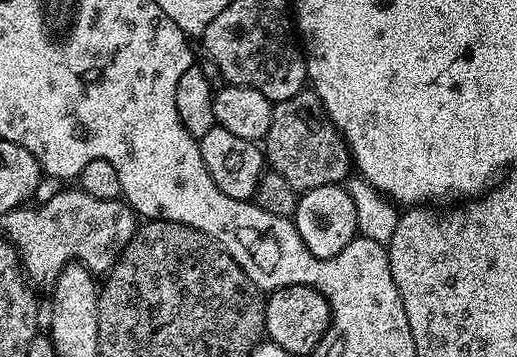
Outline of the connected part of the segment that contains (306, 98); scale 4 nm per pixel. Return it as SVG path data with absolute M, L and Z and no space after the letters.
M311 90L273 103L270 130L264 135L262 151L267 167L290 182L290 186L298 194L309 192L318 186L347 181L354 168L352 154L348 151L343 136L333 126L322 102Z

